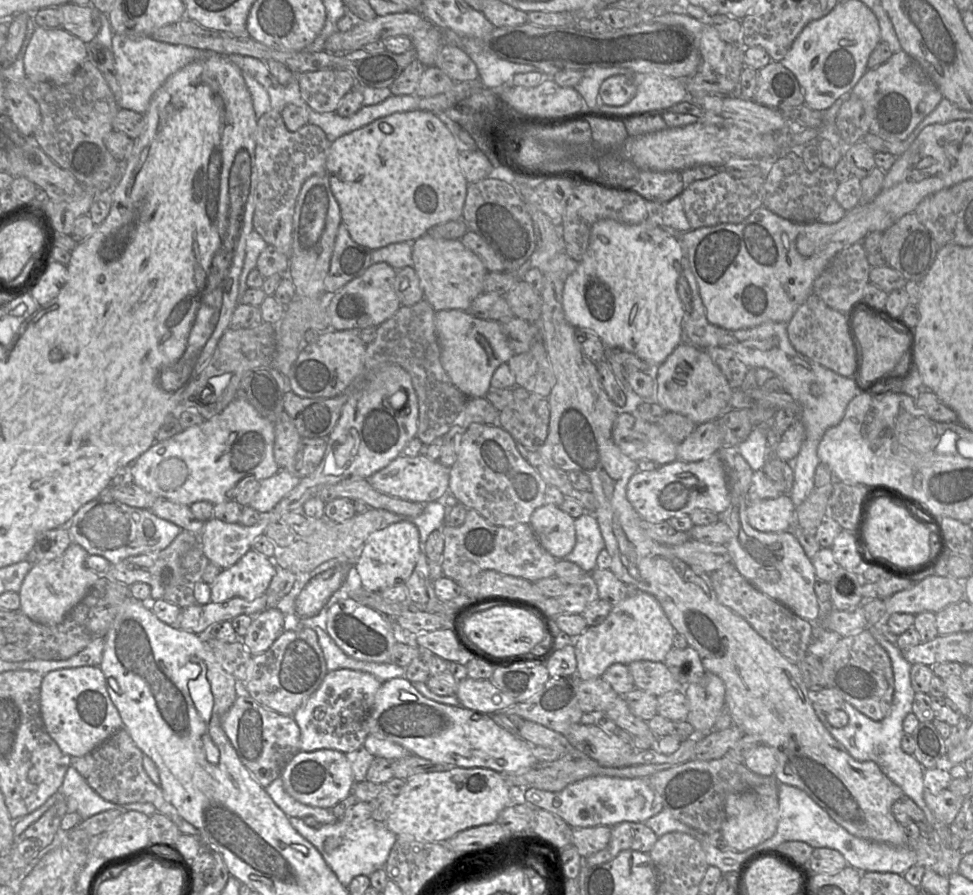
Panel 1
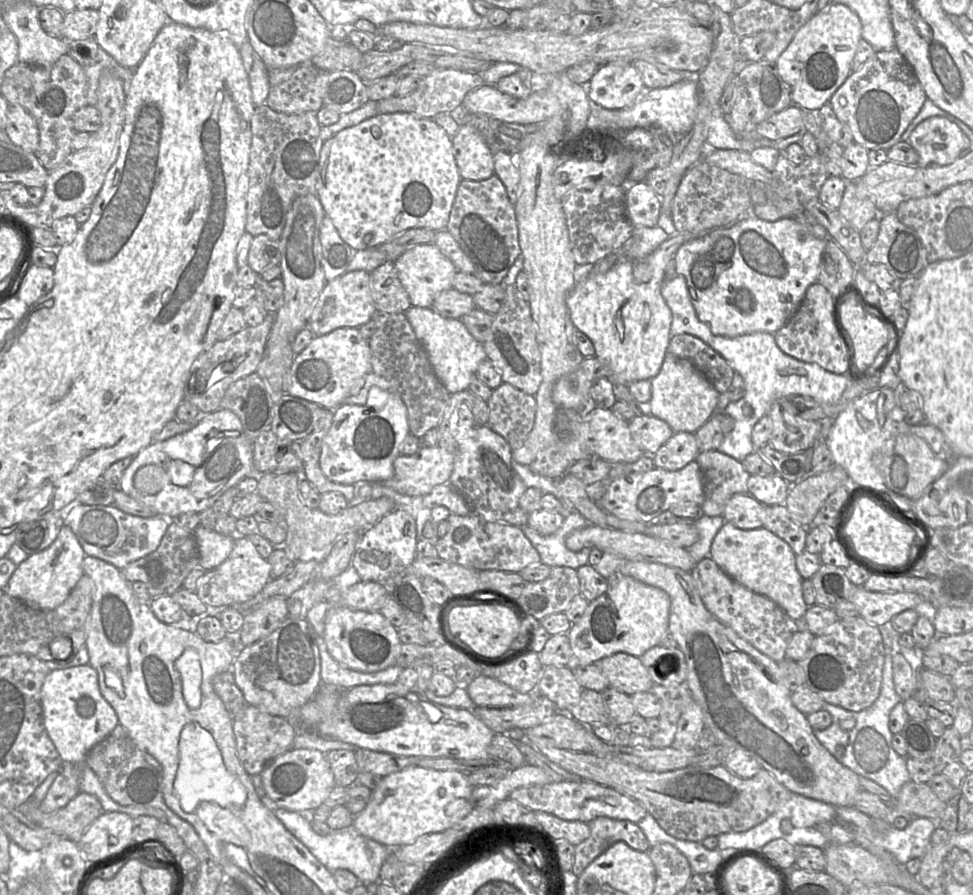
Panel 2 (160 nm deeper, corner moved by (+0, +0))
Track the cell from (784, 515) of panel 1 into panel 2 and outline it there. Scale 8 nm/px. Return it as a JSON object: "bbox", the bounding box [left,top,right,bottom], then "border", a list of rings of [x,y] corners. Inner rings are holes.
{"bbox":[723,494,765,529],"border":[[[735,494],[727,502],[723,518],[739,529],[763,527],[765,505],[748,494]]]}

